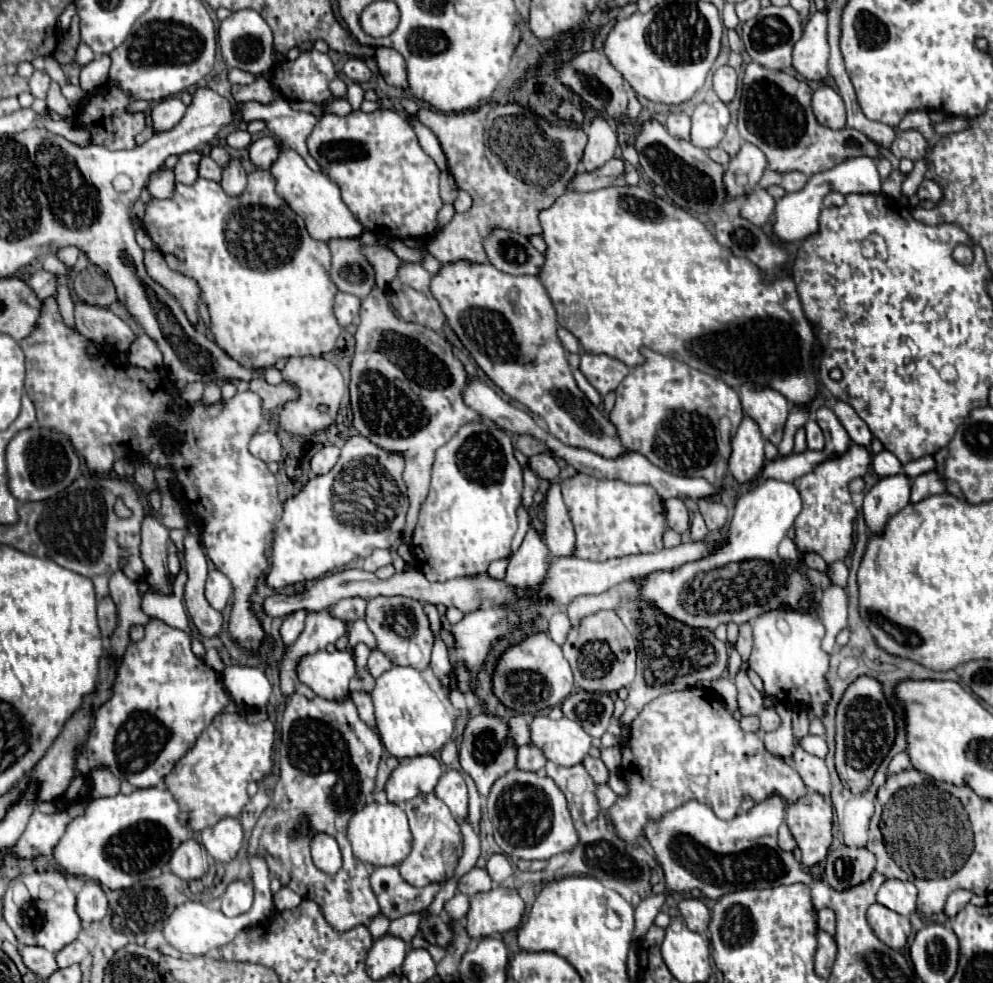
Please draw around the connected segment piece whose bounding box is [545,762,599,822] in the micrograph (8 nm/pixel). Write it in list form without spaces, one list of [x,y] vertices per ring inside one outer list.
[[[547,762],[545,772],[565,794],[573,820],[591,822],[597,818],[599,804],[595,796],[595,782],[581,764],[565,768],[565,766]]]

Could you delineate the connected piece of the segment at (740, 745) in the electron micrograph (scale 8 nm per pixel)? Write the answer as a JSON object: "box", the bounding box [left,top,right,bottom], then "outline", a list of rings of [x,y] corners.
{"box":[605,688,807,846],"outline":[[[687,688],[681,692],[661,694],[645,704],[639,716],[631,722],[629,742],[621,748],[621,756],[629,792],[625,796],[617,796],[615,804],[605,810],[605,816],[615,828],[615,834],[631,846],[639,846],[639,838],[645,836],[647,820],[659,820],[663,814],[683,806],[687,800],[697,800],[709,806],[719,818],[729,820],[739,814],[745,796],[759,804],[777,794],[785,798],[787,806],[793,806],[807,794],[807,788],[797,776],[795,768],[787,760],[769,754],[757,734],[743,732],[739,720],[733,718],[725,702],[715,692],[703,688]]]}

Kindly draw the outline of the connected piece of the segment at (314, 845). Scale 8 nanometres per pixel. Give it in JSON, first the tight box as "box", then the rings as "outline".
{"box":[311,832,341,874],"outline":[[[319,832],[313,842],[311,842],[311,856],[313,856],[313,864],[329,874],[339,872],[341,868],[341,850],[337,846],[337,842],[333,840],[333,836]]]}

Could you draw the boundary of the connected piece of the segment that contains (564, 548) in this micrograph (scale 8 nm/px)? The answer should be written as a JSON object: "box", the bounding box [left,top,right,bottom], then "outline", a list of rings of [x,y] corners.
{"box":[545,482,575,558],"outline":[[[558,482],[551,483],[545,498],[545,542],[555,558],[573,556],[575,552],[575,530]]]}

